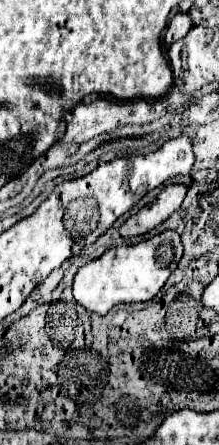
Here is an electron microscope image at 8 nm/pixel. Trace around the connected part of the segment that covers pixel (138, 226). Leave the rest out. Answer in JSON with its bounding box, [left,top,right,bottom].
[119,185,187,237]

